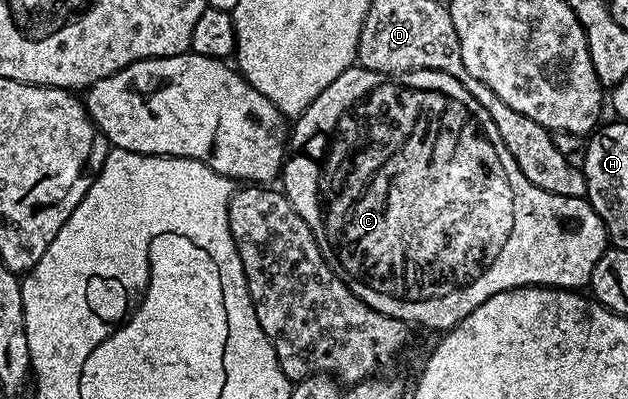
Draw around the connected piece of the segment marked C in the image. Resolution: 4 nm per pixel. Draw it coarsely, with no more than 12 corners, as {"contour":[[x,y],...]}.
{"contour":[[350,67],[280,189],[368,308],[450,330],[608,249],[448,72]]}

